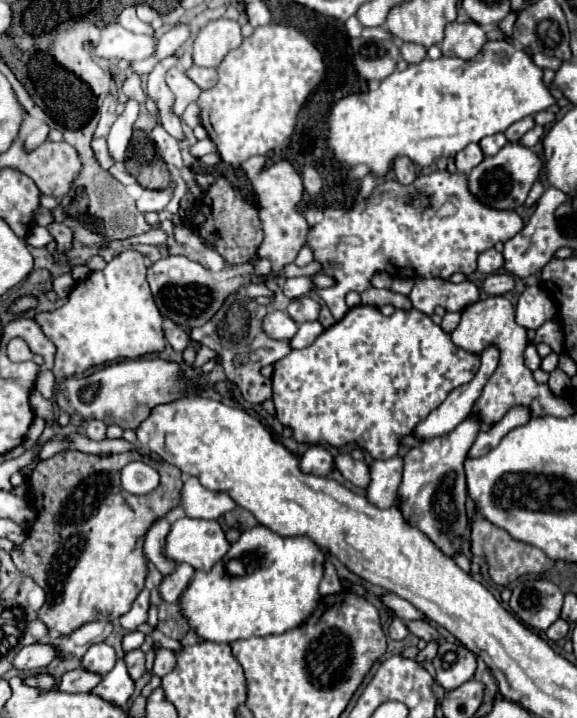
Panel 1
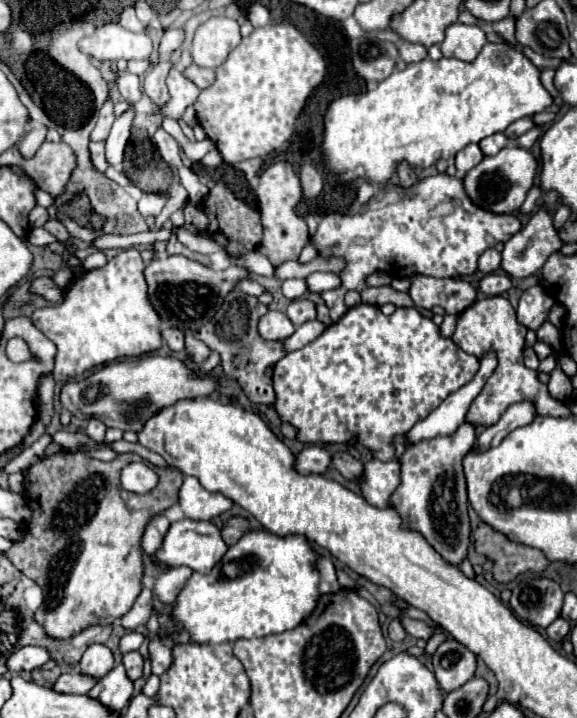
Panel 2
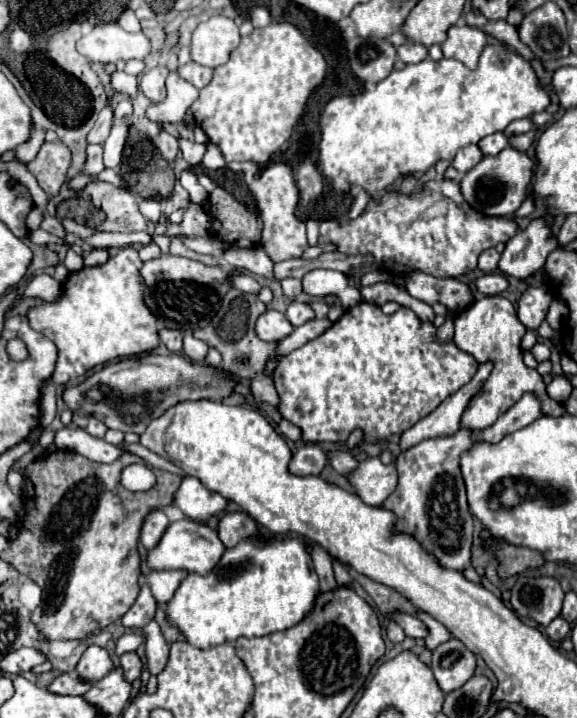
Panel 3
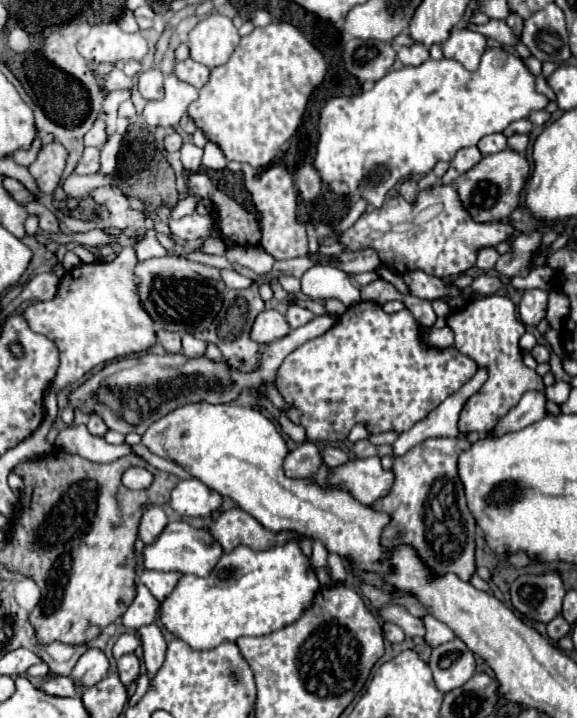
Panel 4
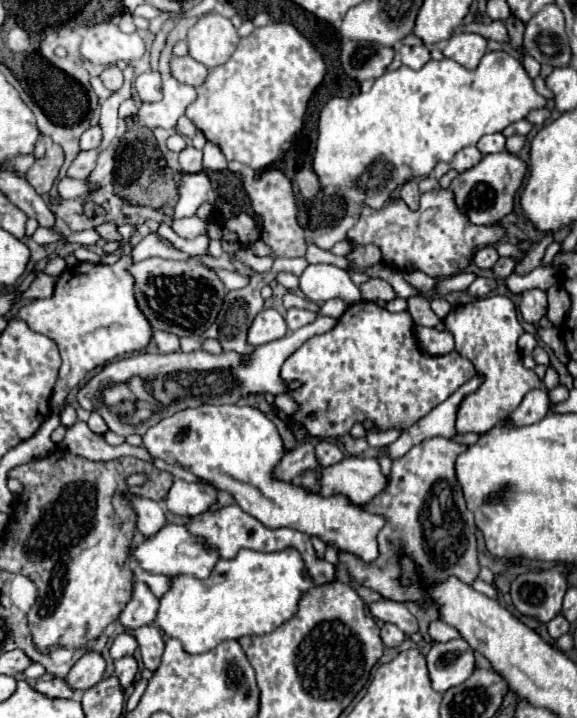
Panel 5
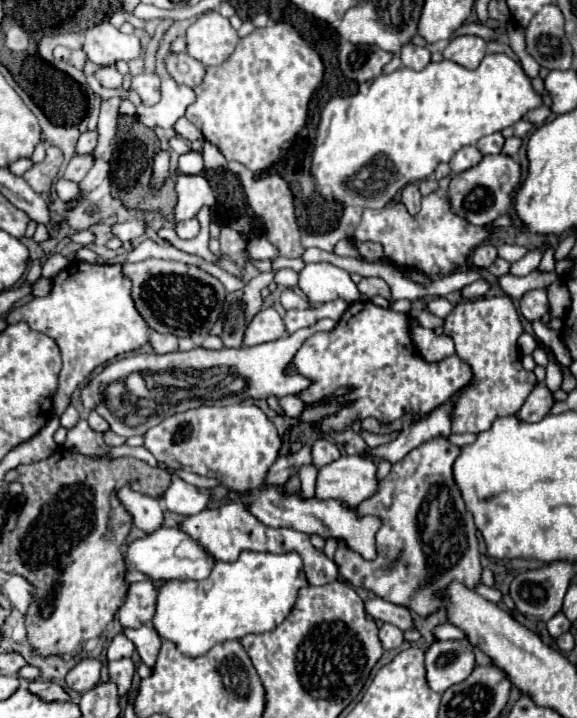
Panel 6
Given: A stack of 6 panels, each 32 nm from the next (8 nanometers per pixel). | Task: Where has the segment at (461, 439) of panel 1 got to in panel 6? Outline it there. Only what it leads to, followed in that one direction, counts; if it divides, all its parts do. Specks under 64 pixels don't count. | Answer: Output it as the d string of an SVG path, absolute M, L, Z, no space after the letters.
M446 438L424 442L392 466L372 498L358 504L358 518L376 516L382 526L376 532L374 560L364 560L358 552L338 544L334 562L348 584L370 590L378 598L408 608L422 618L448 606L446 588L452 582L460 582L470 590L478 586L482 564L476 526L452 480L452 464L458 454L460 448Z

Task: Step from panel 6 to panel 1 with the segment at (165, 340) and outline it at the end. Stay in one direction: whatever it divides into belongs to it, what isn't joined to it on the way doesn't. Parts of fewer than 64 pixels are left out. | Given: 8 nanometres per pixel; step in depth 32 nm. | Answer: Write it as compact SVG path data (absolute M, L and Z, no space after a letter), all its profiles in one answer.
M174 326L174 328L164 330L164 338L166 338L166 342L168 342L176 352L184 352L186 346L188 346L188 336L186 336L186 332L184 332L180 326Z

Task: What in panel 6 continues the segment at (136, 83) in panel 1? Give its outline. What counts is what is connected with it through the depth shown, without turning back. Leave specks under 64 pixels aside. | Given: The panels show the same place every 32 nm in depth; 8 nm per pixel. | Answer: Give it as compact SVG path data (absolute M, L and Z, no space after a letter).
M114 66L98 68L94 72L94 76L102 84L102 88L118 88L118 86L122 86L122 76L120 76L120 72Z

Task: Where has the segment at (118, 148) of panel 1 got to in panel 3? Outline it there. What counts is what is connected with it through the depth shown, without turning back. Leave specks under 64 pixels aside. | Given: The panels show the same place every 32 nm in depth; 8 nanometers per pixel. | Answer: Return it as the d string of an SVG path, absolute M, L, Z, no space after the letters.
M114 126L112 128L108 140L104 142L104 168L116 168L120 164L126 136L128 136L128 126Z

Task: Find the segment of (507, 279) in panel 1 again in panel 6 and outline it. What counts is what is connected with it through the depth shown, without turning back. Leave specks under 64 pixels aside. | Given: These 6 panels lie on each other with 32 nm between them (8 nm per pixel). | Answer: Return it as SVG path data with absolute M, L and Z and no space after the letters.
M476 280L476 282L472 282L472 284L462 288L462 298L476 300L476 298L482 298L488 290L490 290L490 282L488 280Z

